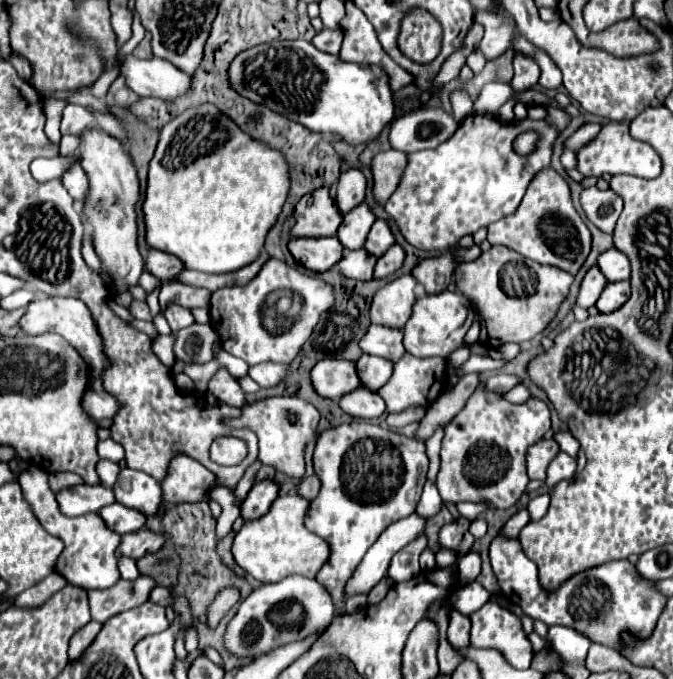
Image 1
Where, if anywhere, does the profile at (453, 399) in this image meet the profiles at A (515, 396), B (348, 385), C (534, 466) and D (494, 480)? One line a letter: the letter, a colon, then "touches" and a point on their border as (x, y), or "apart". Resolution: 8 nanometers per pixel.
A: apart
B: apart
C: apart
D: touches (465, 403)

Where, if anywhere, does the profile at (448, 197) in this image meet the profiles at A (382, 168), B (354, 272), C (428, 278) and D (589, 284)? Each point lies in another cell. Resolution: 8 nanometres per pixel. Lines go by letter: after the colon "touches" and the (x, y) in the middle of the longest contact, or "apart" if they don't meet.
A: touches (400, 180)
B: apart
C: touches (444, 250)
D: apart

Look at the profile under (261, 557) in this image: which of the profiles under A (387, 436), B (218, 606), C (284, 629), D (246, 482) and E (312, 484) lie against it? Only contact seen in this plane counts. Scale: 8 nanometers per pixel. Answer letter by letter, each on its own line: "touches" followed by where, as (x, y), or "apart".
A: touches (319, 536)
B: apart
C: touches (288, 576)
D: apart
E: touches (302, 496)

